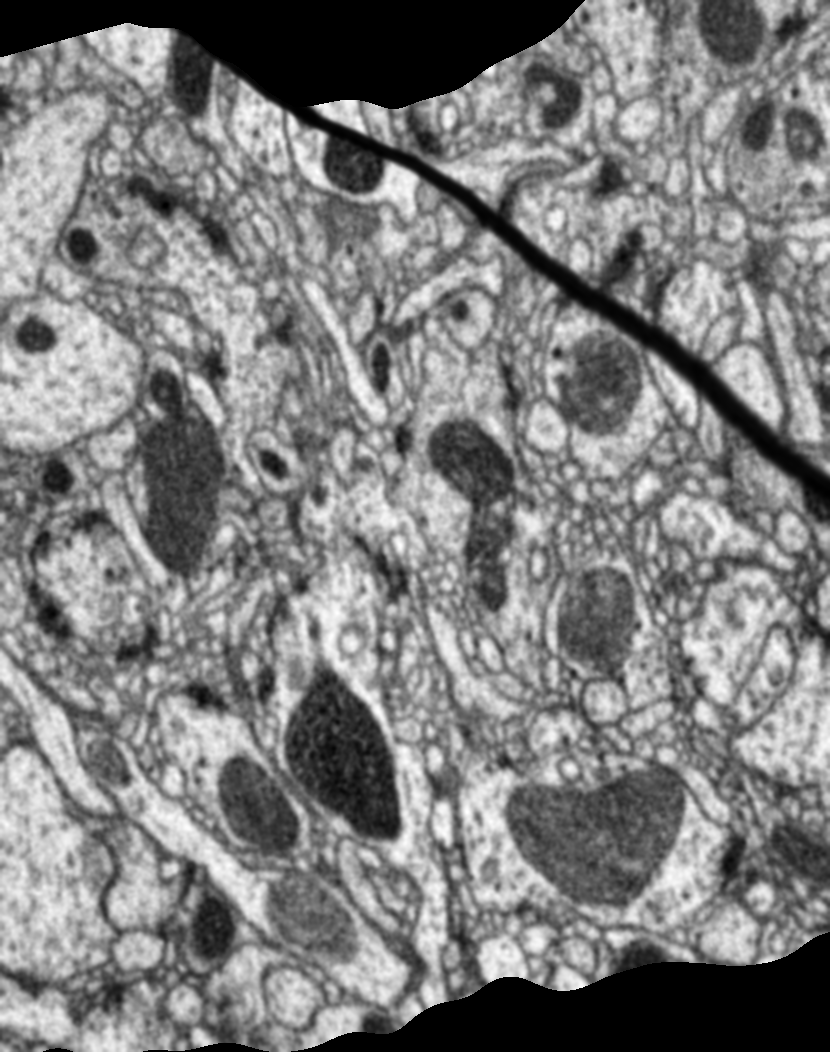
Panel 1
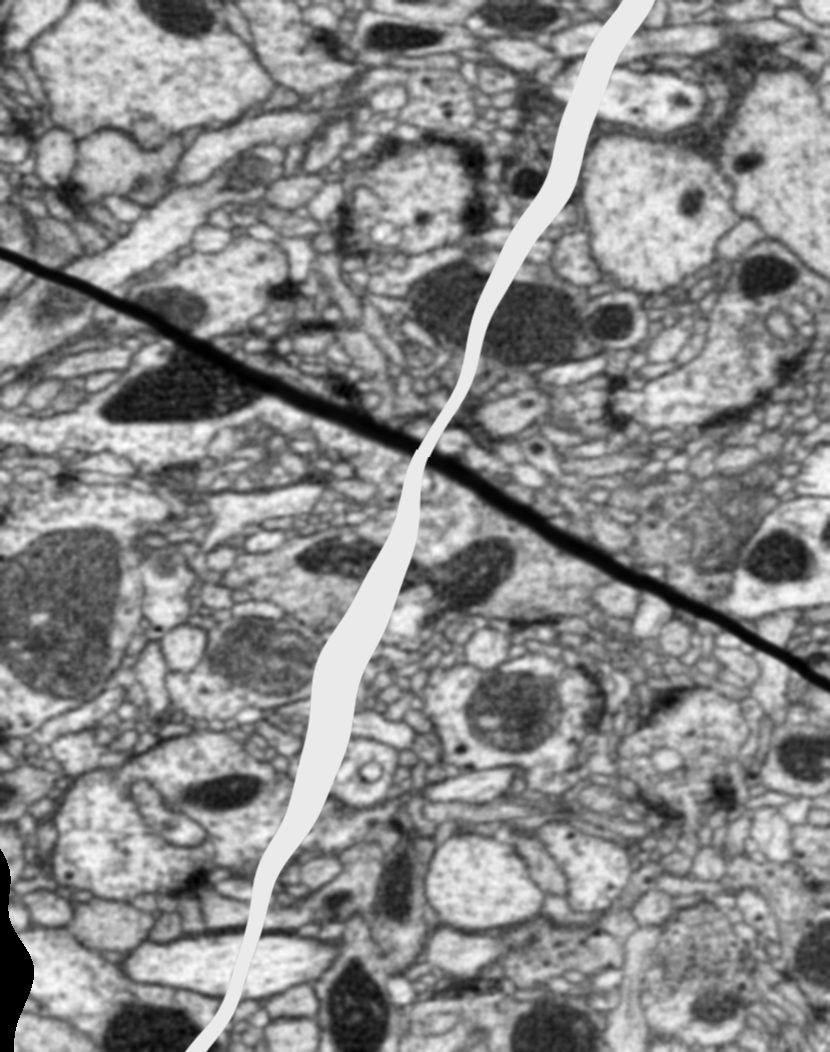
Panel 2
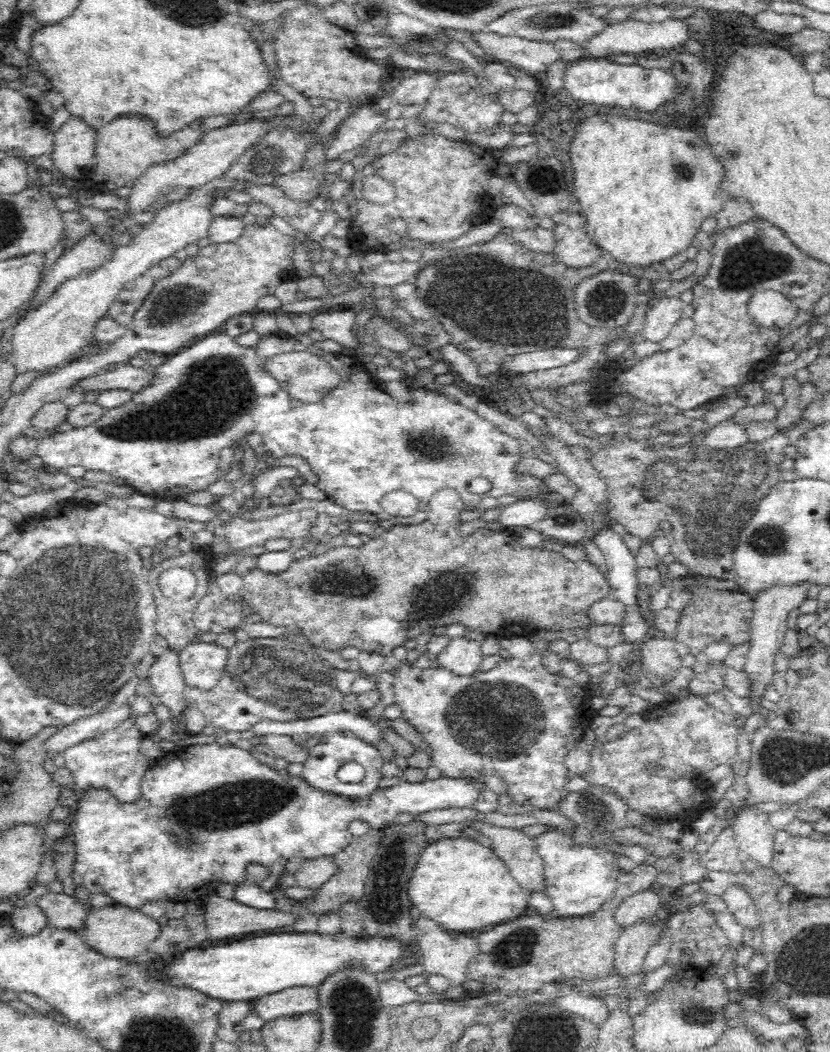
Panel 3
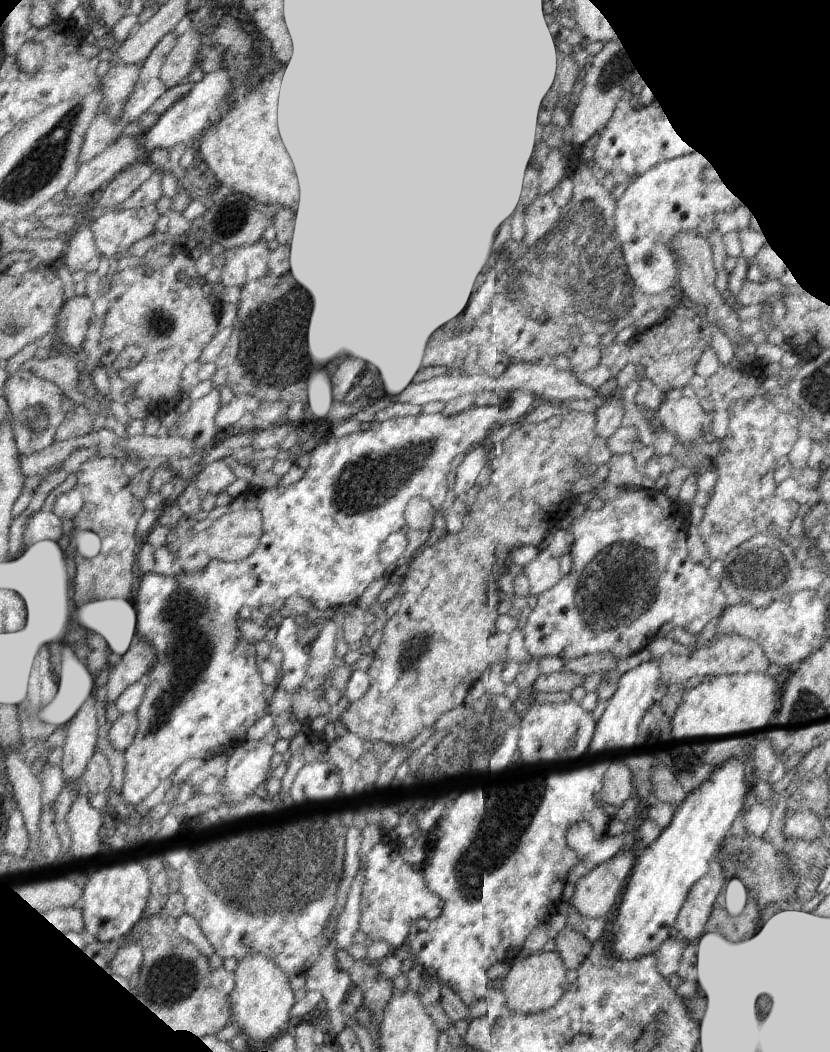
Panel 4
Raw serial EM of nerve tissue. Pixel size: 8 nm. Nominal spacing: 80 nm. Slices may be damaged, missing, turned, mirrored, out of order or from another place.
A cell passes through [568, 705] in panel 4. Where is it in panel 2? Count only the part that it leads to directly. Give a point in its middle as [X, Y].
[343, 784]

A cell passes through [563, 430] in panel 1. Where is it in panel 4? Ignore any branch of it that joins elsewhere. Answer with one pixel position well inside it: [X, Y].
[544, 573]

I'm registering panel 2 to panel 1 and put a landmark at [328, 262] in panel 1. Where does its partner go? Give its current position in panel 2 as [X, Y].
[688, 515]

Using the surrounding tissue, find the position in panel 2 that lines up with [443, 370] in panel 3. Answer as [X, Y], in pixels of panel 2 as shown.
[429, 389]

